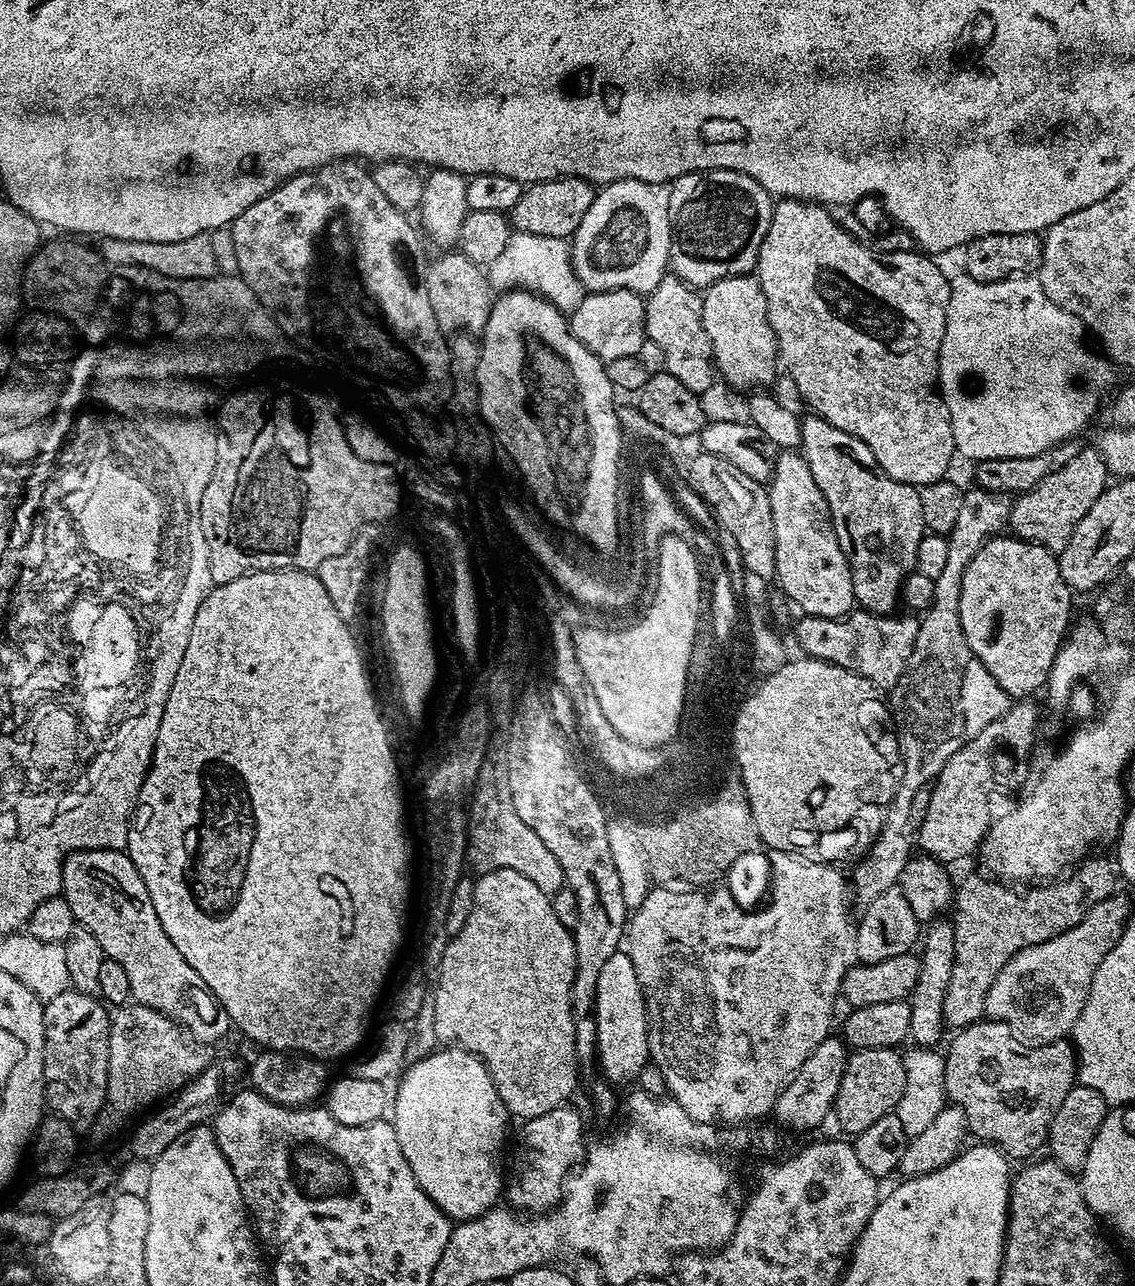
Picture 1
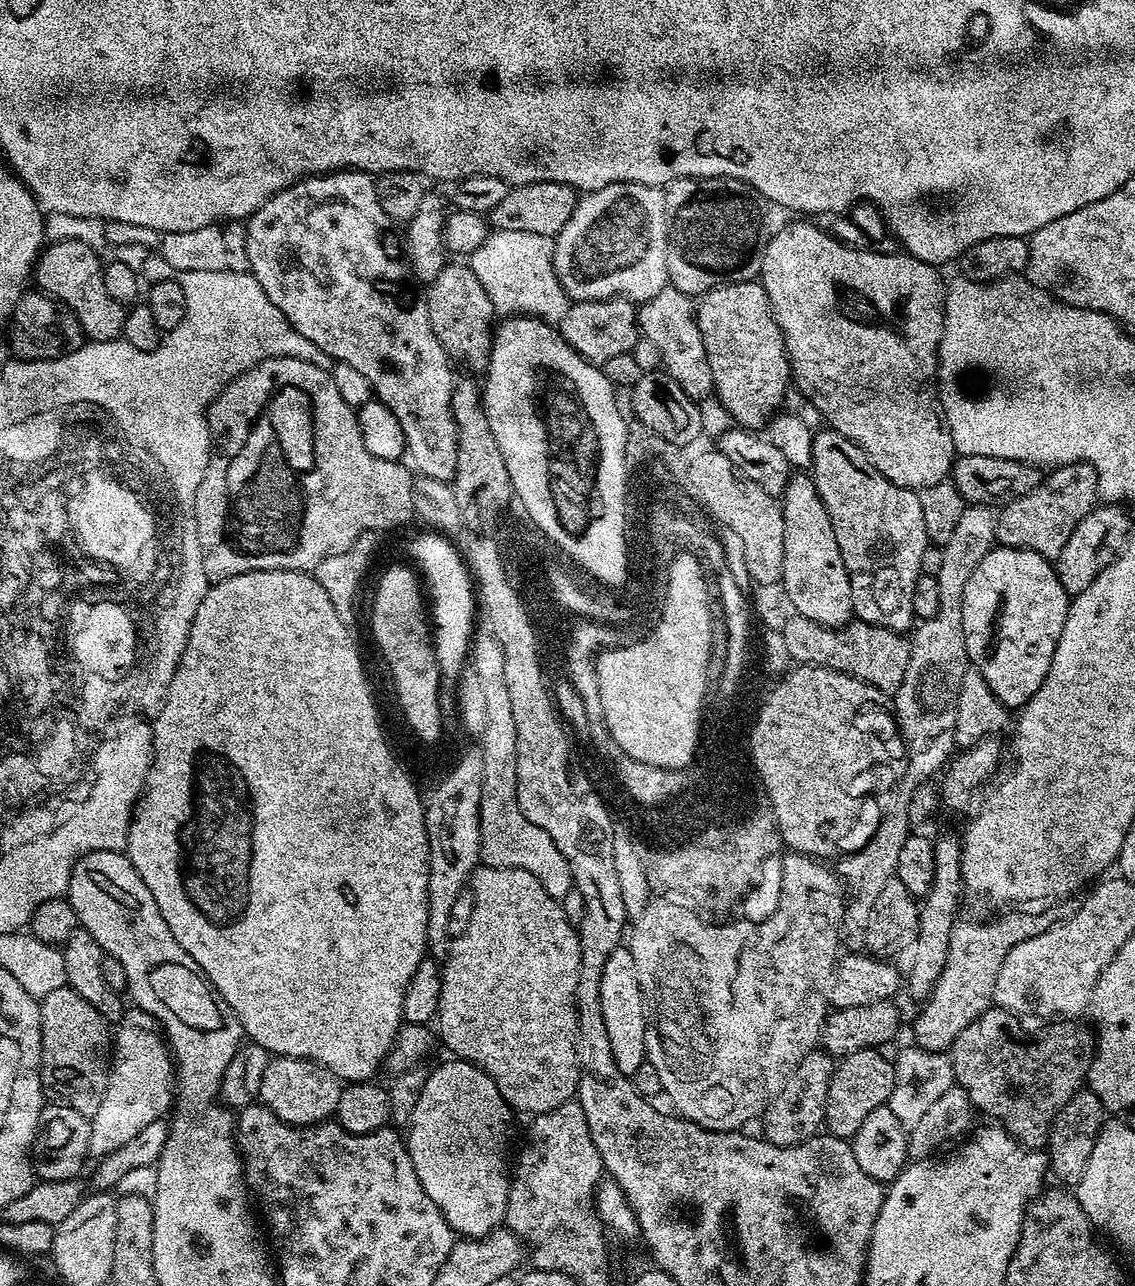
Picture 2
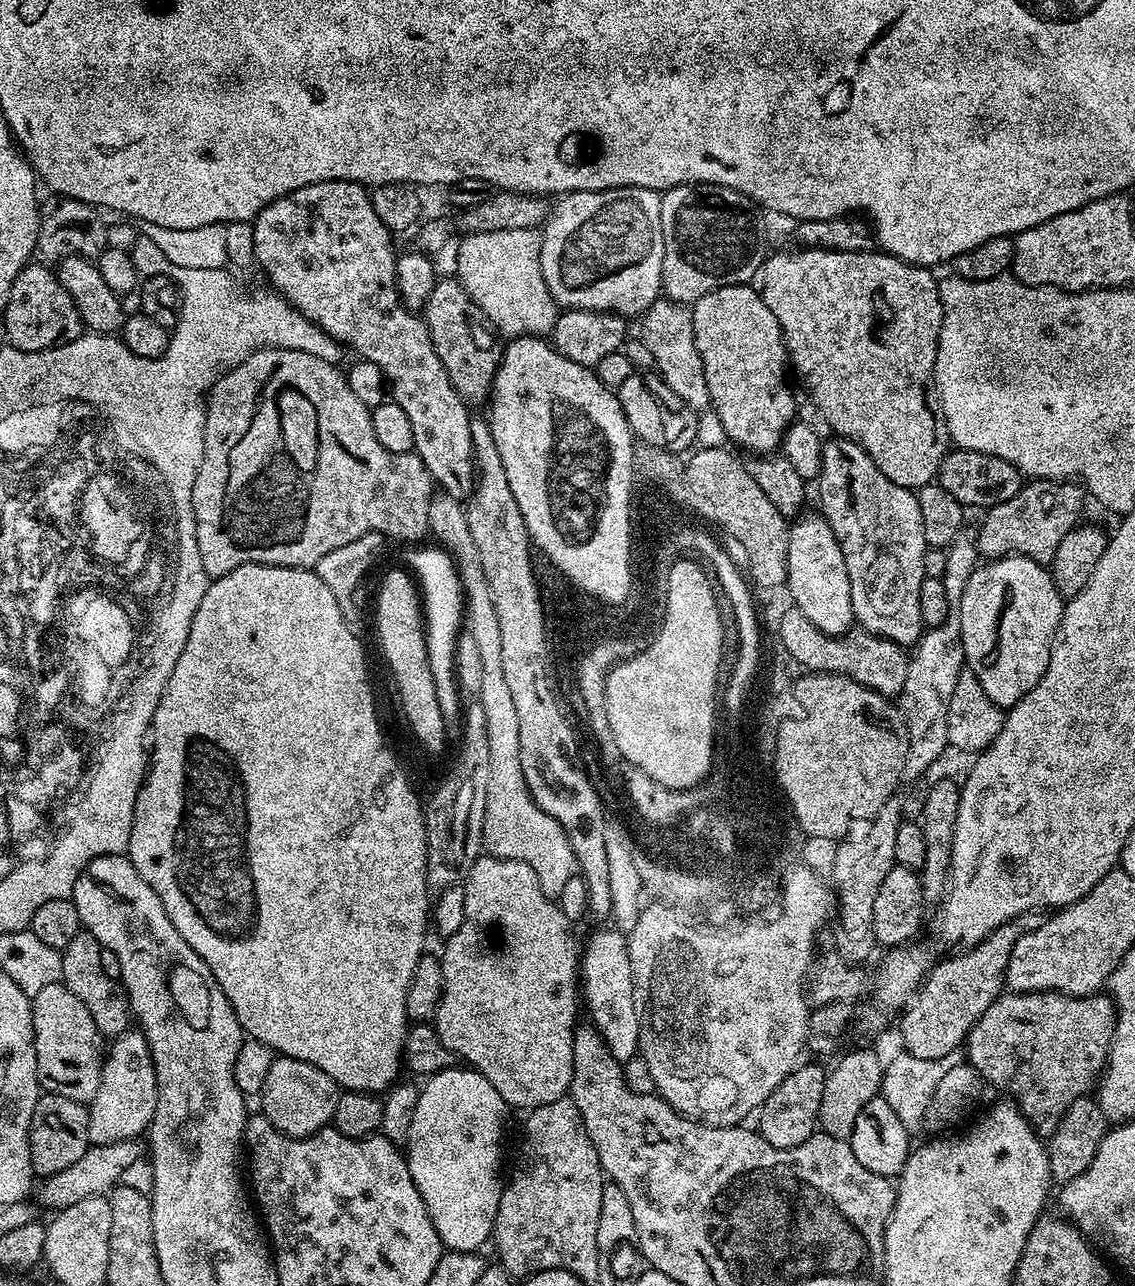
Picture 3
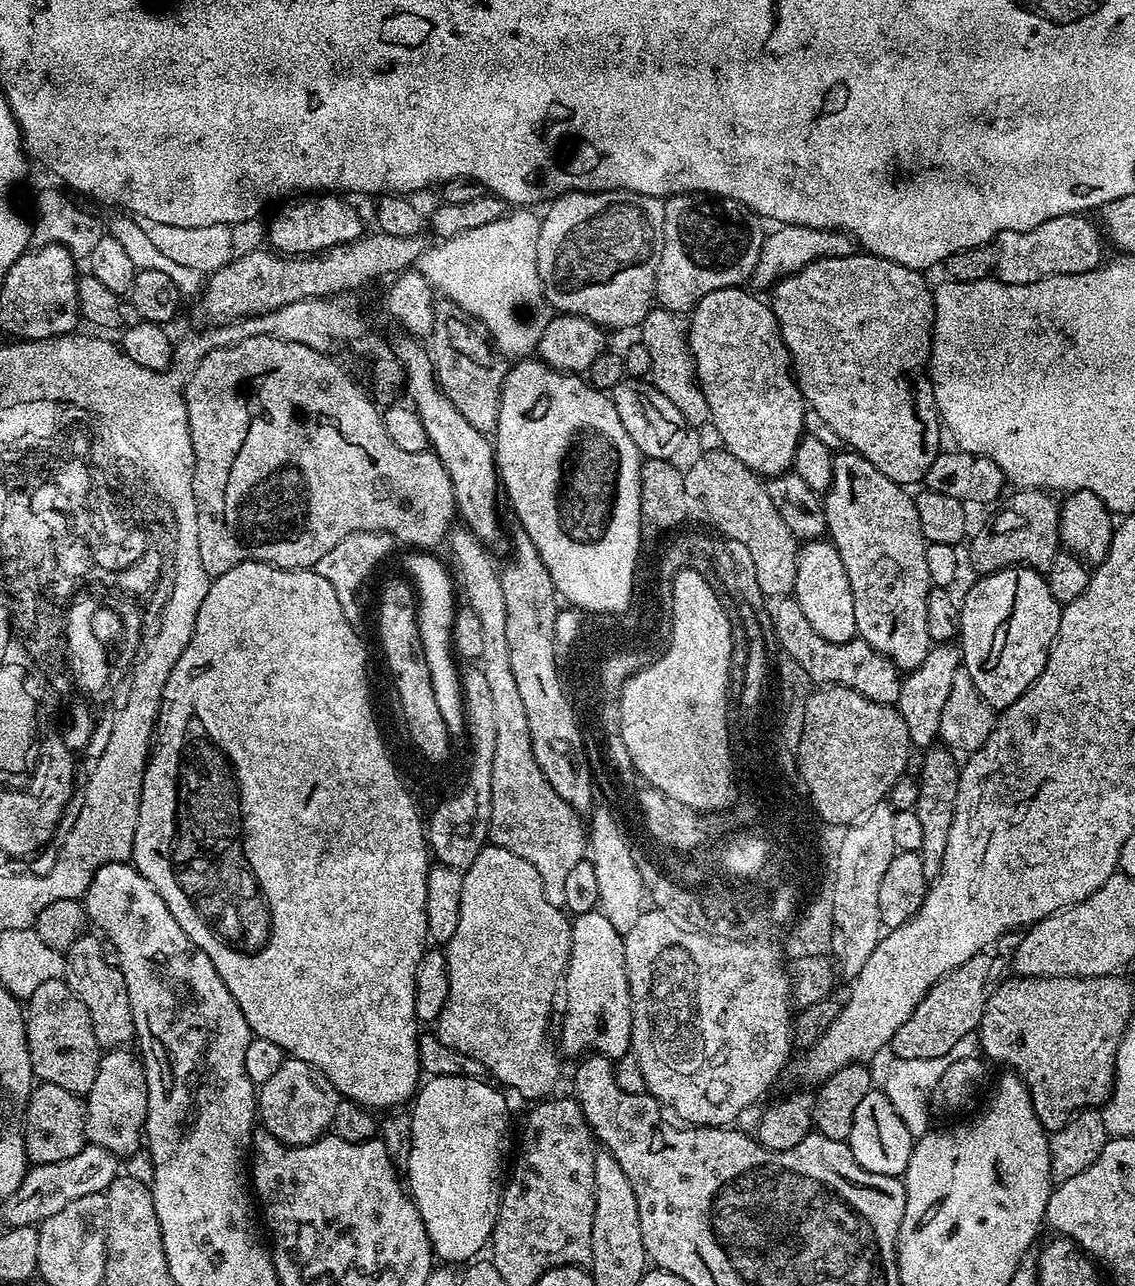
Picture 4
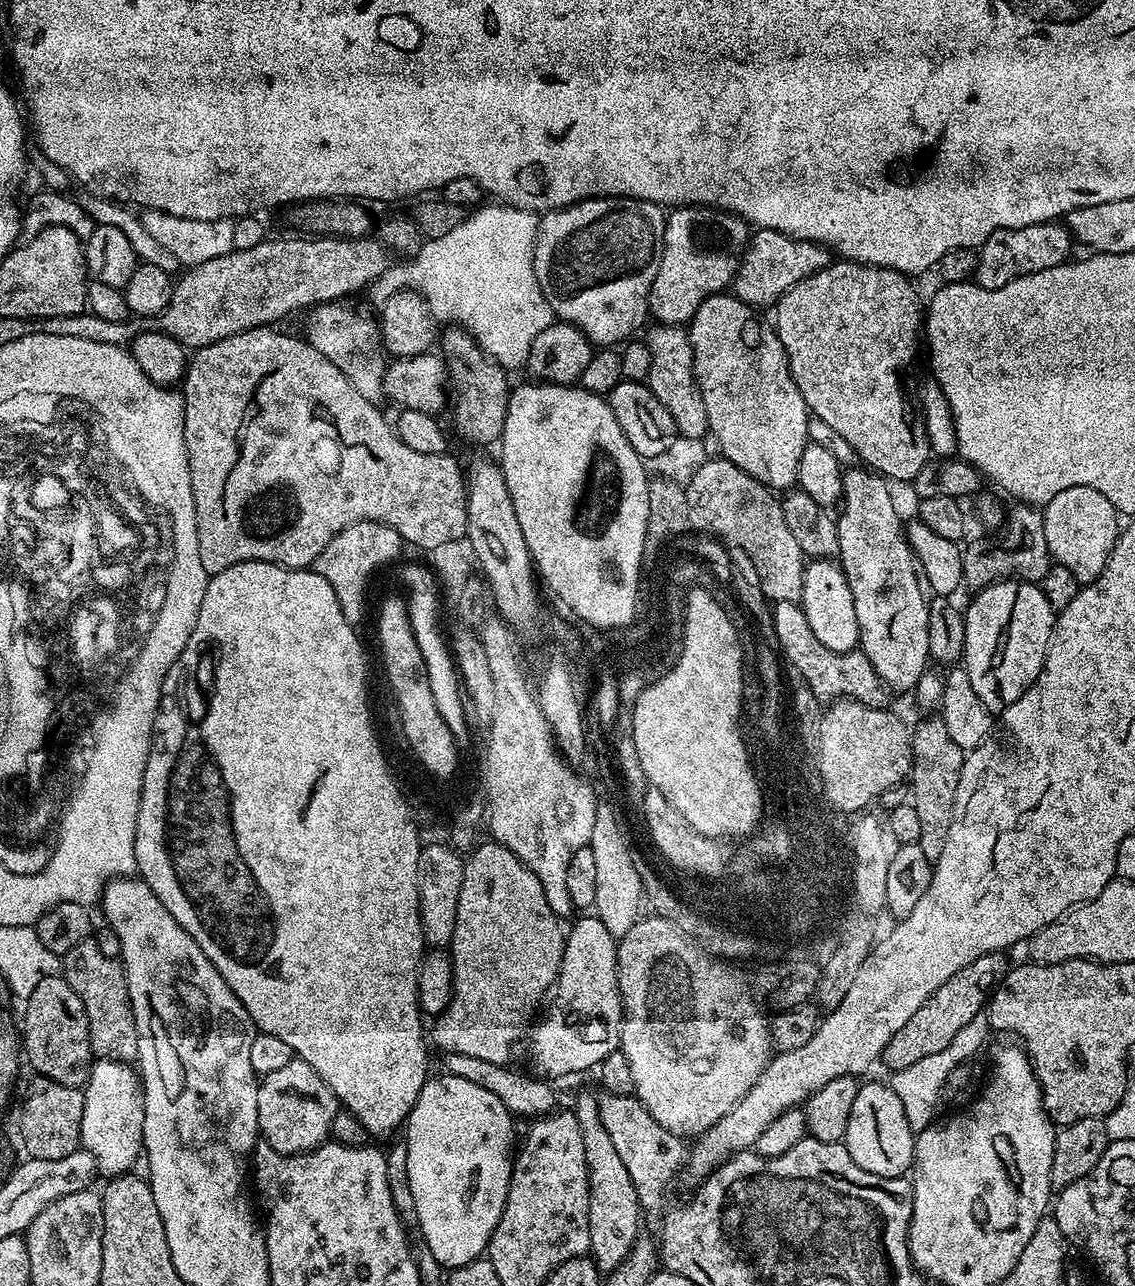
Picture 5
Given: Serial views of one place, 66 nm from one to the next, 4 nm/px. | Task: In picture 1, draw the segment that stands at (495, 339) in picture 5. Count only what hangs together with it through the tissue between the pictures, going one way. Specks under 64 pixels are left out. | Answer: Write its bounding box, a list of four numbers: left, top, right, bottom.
[487,232,586,314]

